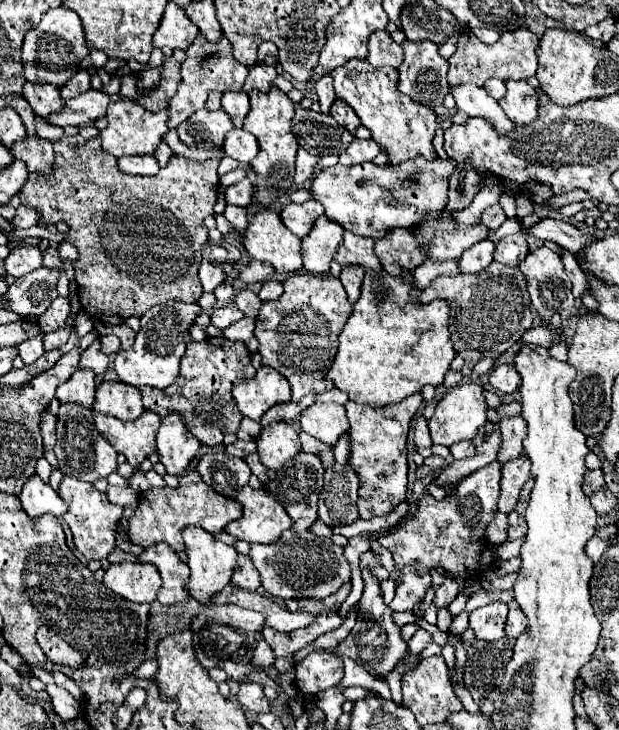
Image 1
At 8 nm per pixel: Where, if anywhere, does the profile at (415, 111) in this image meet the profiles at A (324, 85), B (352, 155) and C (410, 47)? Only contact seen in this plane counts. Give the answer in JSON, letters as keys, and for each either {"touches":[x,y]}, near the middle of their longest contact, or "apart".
{"A":{"touches":[333,86]},"B":{"touches":[376,142]},"C":{"touches":[407,94]}}

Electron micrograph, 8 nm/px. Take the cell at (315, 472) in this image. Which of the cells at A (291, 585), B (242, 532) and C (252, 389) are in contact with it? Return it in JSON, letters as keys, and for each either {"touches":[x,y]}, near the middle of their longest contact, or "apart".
{"A":{"touches":[299,531]},"B":{"touches":[280,504]},"C":"apart"}

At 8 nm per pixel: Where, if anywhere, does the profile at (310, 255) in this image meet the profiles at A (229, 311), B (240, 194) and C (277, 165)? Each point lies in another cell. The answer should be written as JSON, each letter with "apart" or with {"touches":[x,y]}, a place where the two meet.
{"A":"apart","B":"apart","C":"apart"}

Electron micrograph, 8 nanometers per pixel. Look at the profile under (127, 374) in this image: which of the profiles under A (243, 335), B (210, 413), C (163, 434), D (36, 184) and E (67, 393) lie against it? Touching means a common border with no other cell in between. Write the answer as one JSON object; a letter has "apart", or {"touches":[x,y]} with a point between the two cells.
{"A":"apart","B":{"touches":[175,377]},"C":"apart","D":{"touches":[166,302]},"E":"apart"}

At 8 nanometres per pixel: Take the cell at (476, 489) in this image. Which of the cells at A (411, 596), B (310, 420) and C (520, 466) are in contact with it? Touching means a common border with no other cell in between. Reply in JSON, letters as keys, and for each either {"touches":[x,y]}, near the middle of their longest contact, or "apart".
{"A":{"touches":[412,564]},"B":"apart","C":{"touches":[500,488]}}

